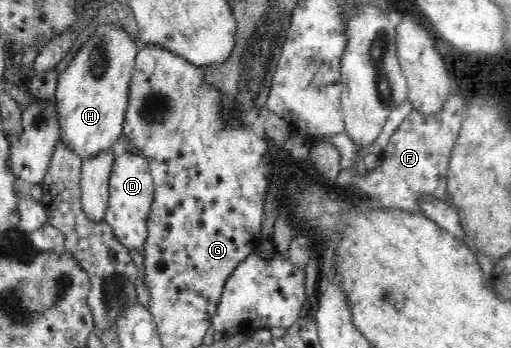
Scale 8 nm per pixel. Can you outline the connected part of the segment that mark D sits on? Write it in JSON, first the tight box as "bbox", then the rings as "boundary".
{"bbox":[104,152,154,250],"boundary":[[[131,152],[116,157],[109,178],[108,206],[104,218],[118,239],[130,250],[143,250],[143,242],[147,237],[146,219],[154,194],[153,176],[146,157]]]}

